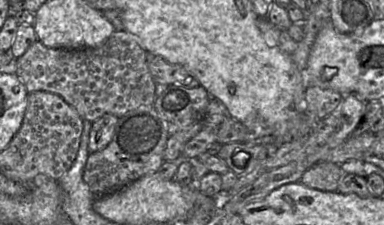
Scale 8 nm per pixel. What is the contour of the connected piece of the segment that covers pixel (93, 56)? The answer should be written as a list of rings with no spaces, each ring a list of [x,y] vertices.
[[[117,31],[97,48],[76,50],[56,49],[45,46],[37,40],[16,59],[16,75],[25,85],[28,93],[46,91],[61,96],[72,106],[83,120],[96,121],[105,114],[114,114],[119,119],[127,112],[140,106],[153,105],[156,99],[155,82],[147,66],[147,51],[127,31]]]

